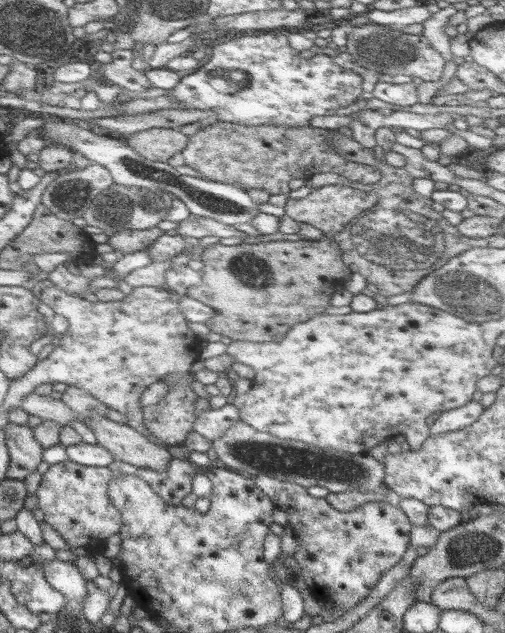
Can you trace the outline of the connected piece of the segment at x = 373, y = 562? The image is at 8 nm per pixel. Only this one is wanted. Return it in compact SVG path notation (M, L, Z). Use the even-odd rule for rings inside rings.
M257 476L253 480L274 507L285 513L289 525L297 533L299 540L293 557L300 567L300 576L317 602L332 601L334 606L341 608L343 612L355 608L367 597L379 578L406 553L412 525L398 506L392 506L386 501L371 501L354 510L340 512L333 509L325 498L311 497L306 488L290 481L277 481L269 476Z

